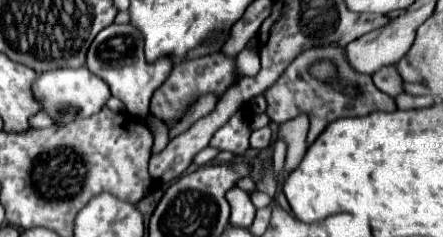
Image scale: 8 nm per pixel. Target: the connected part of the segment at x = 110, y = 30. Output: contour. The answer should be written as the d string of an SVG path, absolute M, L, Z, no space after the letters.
M113 23L95 37L87 53L87 69L101 77L111 87L111 93L125 103L127 111L137 117L149 113L153 91L161 87L161 81L165 81L165 77L169 77L169 69L173 69L173 61L157 61L157 65L149 65L143 55L143 45L145 39L137 29L133 29L133 25Z

